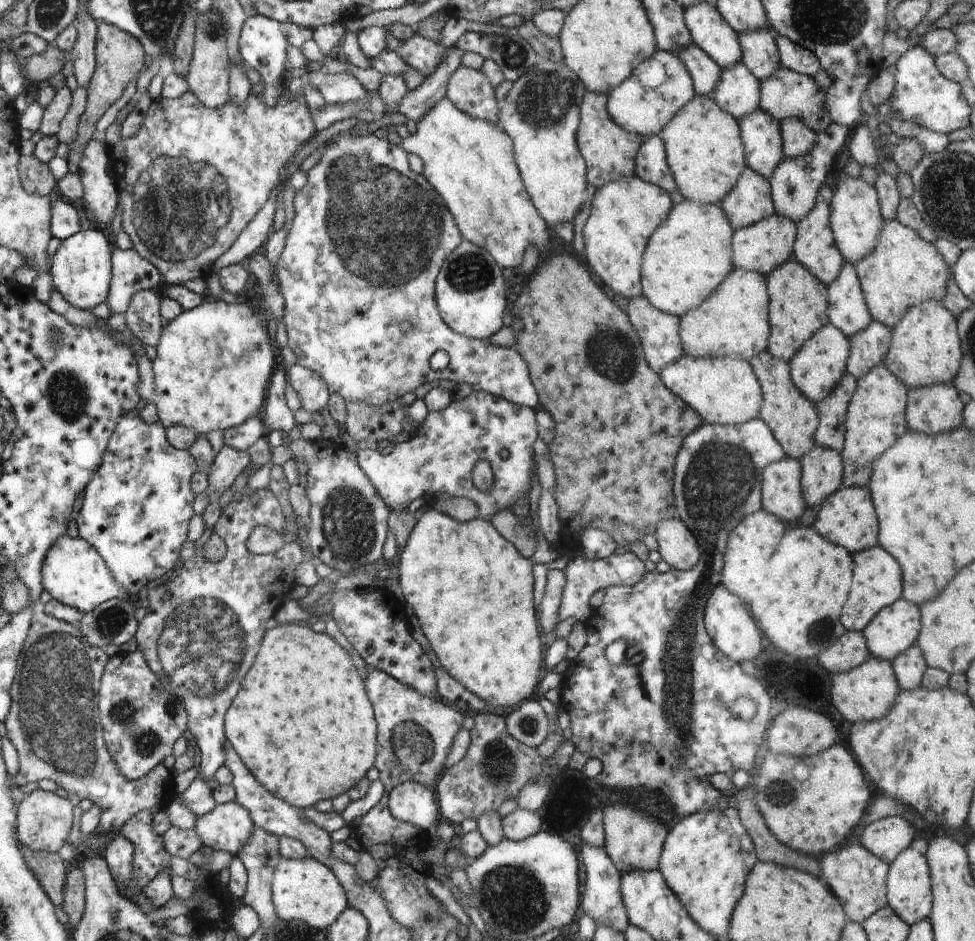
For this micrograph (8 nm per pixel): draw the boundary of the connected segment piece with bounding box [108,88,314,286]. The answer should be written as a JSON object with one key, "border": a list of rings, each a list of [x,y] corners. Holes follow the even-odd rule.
{"border":[[[255,88],[246,97],[242,106],[227,102],[215,109],[204,106],[204,103],[200,102],[190,90],[177,99],[161,97],[157,101],[152,101],[136,136],[120,138],[108,149],[110,168],[114,171],[113,177],[121,200],[121,225],[123,231],[131,238],[134,250],[158,269],[168,286],[183,285],[192,279],[207,280],[214,272],[216,259],[234,244],[242,230],[264,206],[274,188],[276,186],[279,188],[283,183],[282,172],[286,168],[284,164],[290,163],[290,160],[298,154],[298,148],[304,146],[312,138],[312,134],[314,134],[314,124],[306,108],[304,96],[267,107],[258,88]],[[160,155],[186,157],[192,163],[205,162],[213,166],[229,186],[228,194],[224,194],[224,200],[228,198],[224,206],[232,206],[228,228],[220,230],[216,234],[216,244],[204,250],[196,258],[178,260],[178,262],[164,260],[152,254],[136,234],[133,223],[132,186],[140,172],[156,158],[160,158]]]}

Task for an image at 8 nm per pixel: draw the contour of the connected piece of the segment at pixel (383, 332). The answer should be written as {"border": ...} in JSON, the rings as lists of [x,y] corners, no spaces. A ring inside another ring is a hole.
{"border":[[[341,133],[337,138],[330,139],[320,161],[305,174],[306,185],[294,193],[294,218],[285,238],[285,247],[275,262],[279,289],[283,297],[288,298],[286,301],[288,314],[283,316],[288,335],[287,346],[294,352],[298,363],[318,373],[328,385],[329,391],[340,394],[348,403],[363,402],[372,406],[382,406],[387,402],[398,401],[404,394],[414,392],[425,382],[448,379],[460,383],[466,382],[472,386],[473,390],[486,391],[492,396],[505,398],[508,402],[534,409],[539,404],[539,396],[532,384],[527,362],[514,347],[494,346],[490,343],[490,339],[468,338],[455,333],[442,320],[436,304],[435,282],[444,258],[462,242],[463,238],[442,197],[437,190],[433,189],[423,173],[417,174],[410,169],[406,155],[407,152],[402,150],[402,147],[390,143],[388,139],[379,139],[374,134],[353,137],[348,133]],[[438,350],[444,350],[448,354],[449,364],[446,368],[435,371],[430,367],[429,360]]]}

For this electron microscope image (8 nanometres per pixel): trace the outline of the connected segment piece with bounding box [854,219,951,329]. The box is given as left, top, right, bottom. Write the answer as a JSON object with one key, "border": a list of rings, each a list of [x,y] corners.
{"border":[[[897,219],[883,221],[874,250],[854,266],[871,318],[891,329],[897,325],[897,322],[900,322],[911,306],[930,299],[941,303],[946,296],[947,284],[951,278],[950,268],[934,244],[927,243],[920,238],[919,234],[916,234],[915,230],[900,224]]]}

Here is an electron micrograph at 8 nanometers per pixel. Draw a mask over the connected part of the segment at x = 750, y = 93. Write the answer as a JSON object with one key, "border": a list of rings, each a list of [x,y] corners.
{"border":[[[740,62],[736,66],[722,69],[721,81],[712,98],[738,122],[760,108],[759,82],[746,65]]]}

